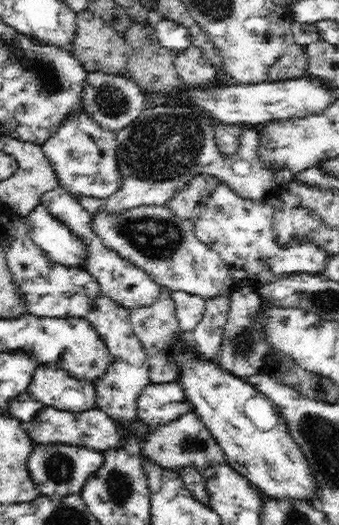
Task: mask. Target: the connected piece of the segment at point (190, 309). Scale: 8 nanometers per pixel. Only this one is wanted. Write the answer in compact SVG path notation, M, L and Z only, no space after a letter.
M184 290L173 291L171 297L181 331L192 331L204 316L206 299Z

